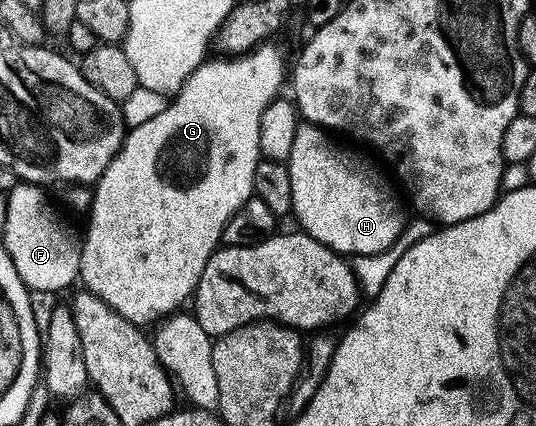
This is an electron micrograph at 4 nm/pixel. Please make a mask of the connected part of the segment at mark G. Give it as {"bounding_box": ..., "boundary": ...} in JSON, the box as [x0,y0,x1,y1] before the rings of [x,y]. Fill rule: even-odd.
{"bounding_box":[80,43,288,326],"boundary":[[[263,43],[258,45],[249,53],[243,53],[236,57],[226,57],[213,61],[207,59],[203,61],[200,68],[188,78],[182,85],[182,90],[173,98],[171,105],[166,105],[155,117],[150,117],[147,121],[142,121],[138,126],[131,128],[127,132],[126,140],[122,142],[122,149],[108,163],[108,167],[102,173],[102,177],[93,186],[94,203],[88,210],[90,226],[86,229],[86,242],[82,241],[81,248],[81,274],[80,281],[89,292],[96,294],[108,307],[112,307],[124,319],[134,322],[135,325],[145,326],[145,321],[157,322],[167,315],[173,314],[175,310],[191,300],[194,288],[198,285],[200,275],[204,271],[204,263],[219,248],[224,223],[236,212],[240,206],[251,197],[254,192],[254,176],[256,167],[260,160],[258,148],[260,147],[260,115],[270,102],[279,96],[282,89],[282,80],[288,77],[288,61],[286,57],[277,49],[274,43]]]}

